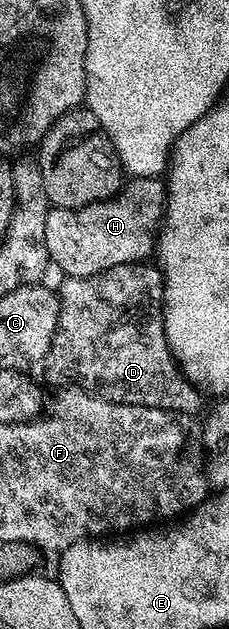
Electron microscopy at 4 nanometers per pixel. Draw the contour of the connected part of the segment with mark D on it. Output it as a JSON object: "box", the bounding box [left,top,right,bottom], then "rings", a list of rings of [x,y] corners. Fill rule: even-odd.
{"box":[44,262,204,414],"rings":[[[150,262],[136,264],[121,264],[112,266],[112,270],[104,270],[95,276],[67,276],[61,281],[63,284],[56,288],[58,298],[58,328],[50,343],[50,349],[46,351],[44,369],[46,368],[46,380],[57,386],[73,386],[83,388],[86,392],[93,392],[95,396],[101,396],[104,400],[111,400],[117,404],[131,404],[132,406],[144,406],[145,408],[159,408],[171,414],[178,412],[194,412],[198,403],[204,400],[203,393],[199,392],[186,375],[178,367],[178,361],[170,353],[170,347],[164,334],[164,322],[162,321],[162,272]]]}

